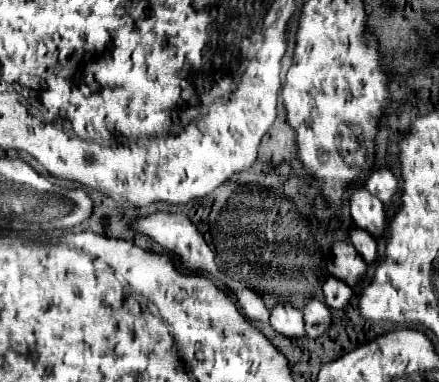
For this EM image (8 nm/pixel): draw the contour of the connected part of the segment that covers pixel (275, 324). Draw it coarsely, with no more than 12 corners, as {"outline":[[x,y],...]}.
{"outline":[[291,305],[271,311],[271,327],[291,339],[305,337],[303,311]]}

